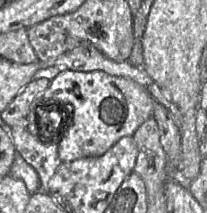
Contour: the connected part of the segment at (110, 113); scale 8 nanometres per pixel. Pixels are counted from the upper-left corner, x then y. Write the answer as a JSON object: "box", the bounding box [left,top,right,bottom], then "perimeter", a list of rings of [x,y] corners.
{"box":[34,69,155,163],"perimeter":[[[70,69],[62,70],[56,78],[51,80],[49,87],[34,101],[34,107],[50,106],[47,116],[52,123],[65,120],[67,133],[60,140],[56,139],[56,129],[51,126],[51,137],[54,141],[43,143],[58,144],[58,155],[62,163],[85,157],[98,157],[108,151],[117,141],[125,136],[132,136],[135,130],[152,117],[155,100],[146,87],[133,80],[107,74],[103,71],[82,72]]]}

